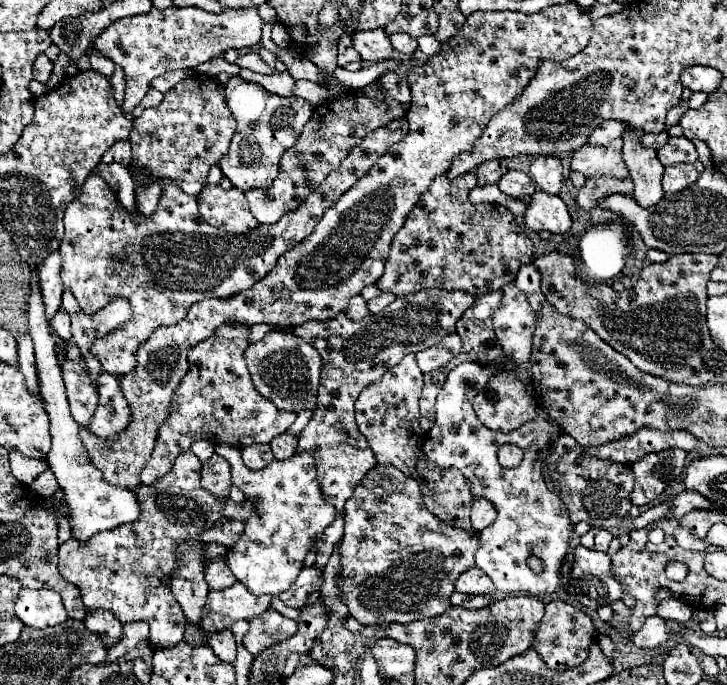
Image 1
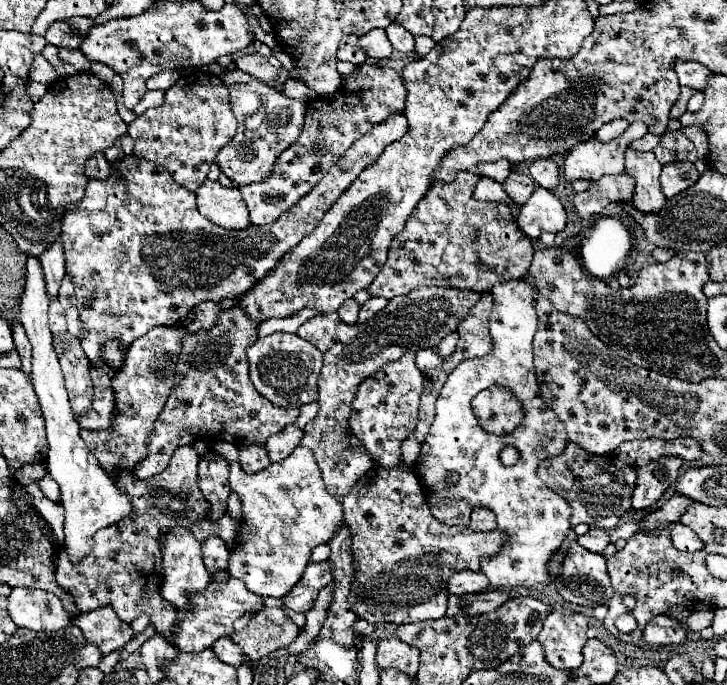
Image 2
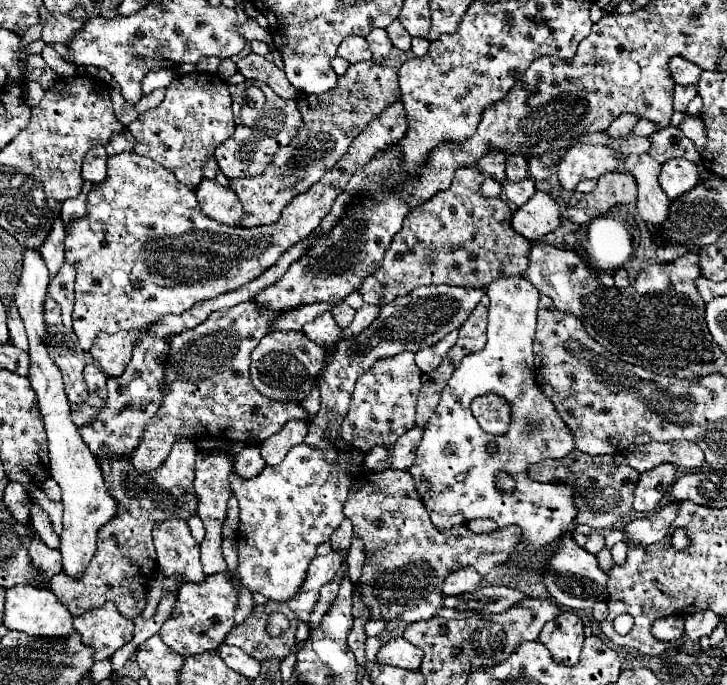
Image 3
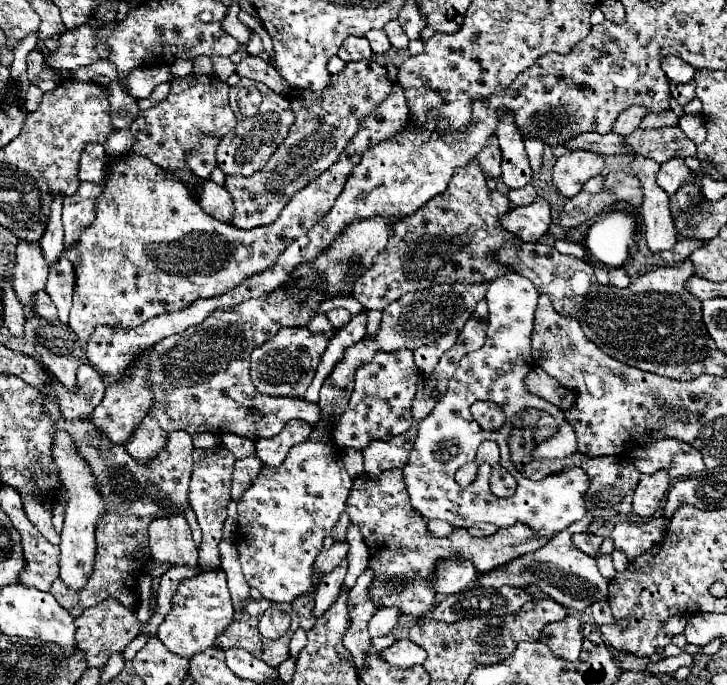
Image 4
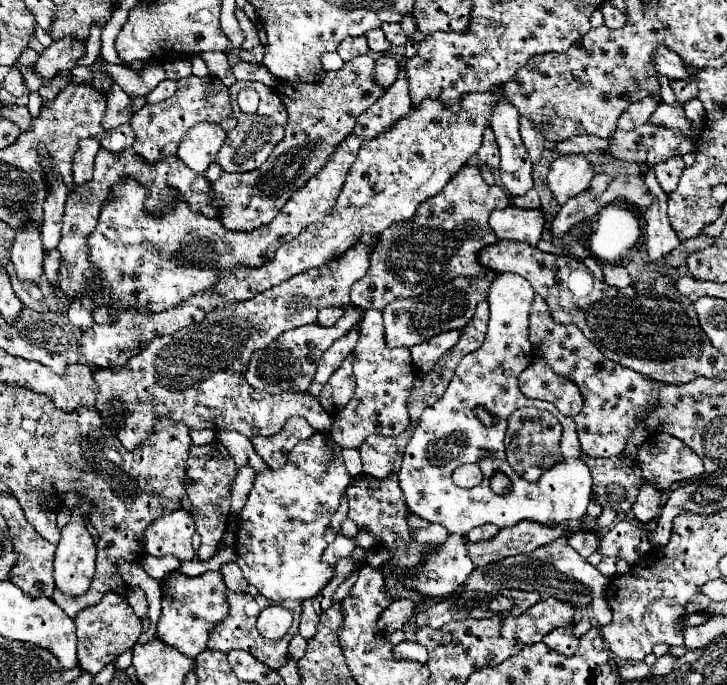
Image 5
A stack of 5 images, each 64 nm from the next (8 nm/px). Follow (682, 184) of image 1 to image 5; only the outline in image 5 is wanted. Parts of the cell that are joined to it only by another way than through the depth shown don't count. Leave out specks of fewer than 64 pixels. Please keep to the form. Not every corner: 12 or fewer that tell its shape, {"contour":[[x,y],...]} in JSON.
{"contour":[[680,156],[652,166],[662,190],[672,194],[686,164]]}

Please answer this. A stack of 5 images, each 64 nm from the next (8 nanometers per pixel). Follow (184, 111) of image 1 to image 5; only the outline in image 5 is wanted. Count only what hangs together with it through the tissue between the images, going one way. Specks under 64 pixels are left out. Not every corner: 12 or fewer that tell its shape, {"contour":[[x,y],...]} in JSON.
{"contour":[[182,78],[172,98],[134,112],[132,148],[148,162],[190,126],[236,126],[216,78]]}

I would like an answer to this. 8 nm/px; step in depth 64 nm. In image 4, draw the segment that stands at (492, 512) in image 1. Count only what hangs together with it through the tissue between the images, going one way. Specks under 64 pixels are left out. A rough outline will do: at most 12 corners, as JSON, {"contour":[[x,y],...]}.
{"contour":[[474,524],[470,536],[492,536],[498,528],[494,524]]}

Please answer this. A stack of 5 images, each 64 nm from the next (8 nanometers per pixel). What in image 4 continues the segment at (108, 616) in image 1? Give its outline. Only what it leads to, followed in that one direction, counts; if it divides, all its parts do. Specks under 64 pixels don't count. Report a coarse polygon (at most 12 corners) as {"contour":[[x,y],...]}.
{"contour":[[110,596],[74,622],[88,668],[140,634],[136,612]]}

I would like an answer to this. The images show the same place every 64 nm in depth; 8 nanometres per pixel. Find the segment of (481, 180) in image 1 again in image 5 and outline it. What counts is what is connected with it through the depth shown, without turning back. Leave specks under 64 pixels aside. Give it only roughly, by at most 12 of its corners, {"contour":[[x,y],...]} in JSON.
{"contour":[[492,128],[484,130],[478,158],[484,166],[496,170],[500,152]]}

